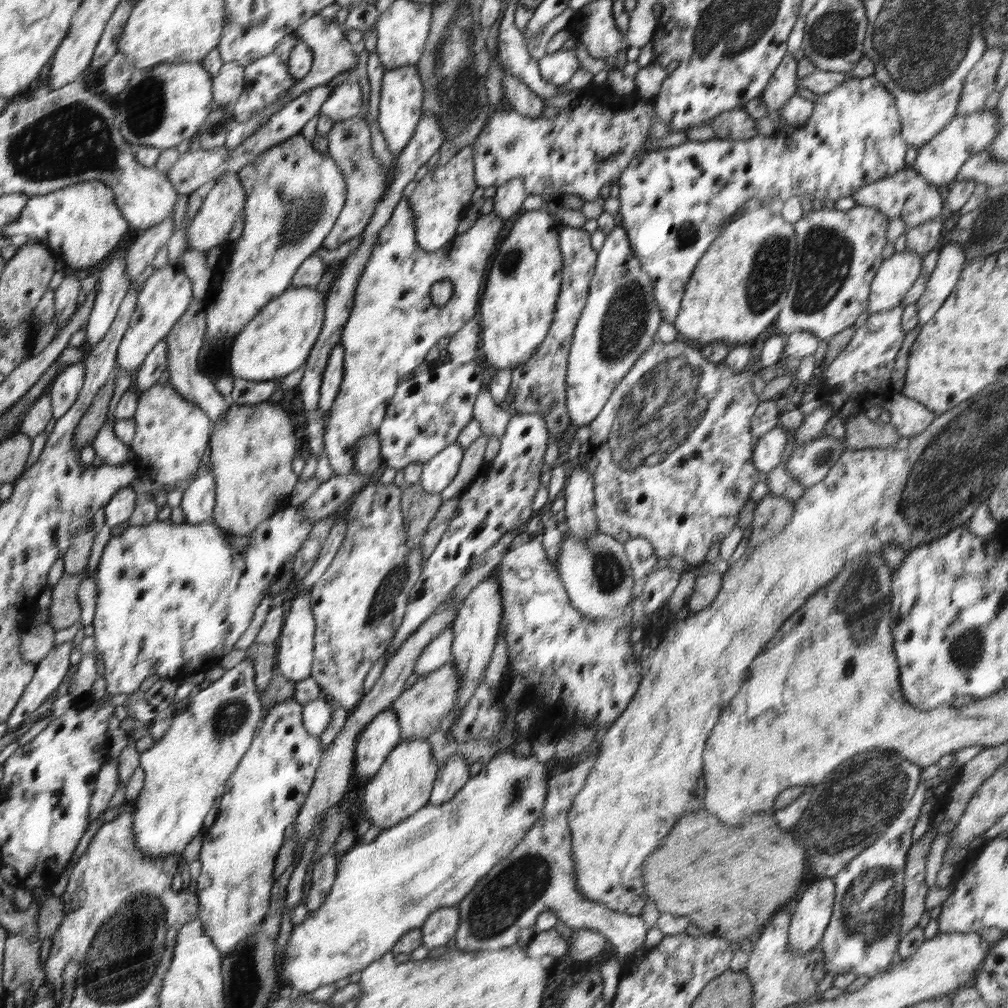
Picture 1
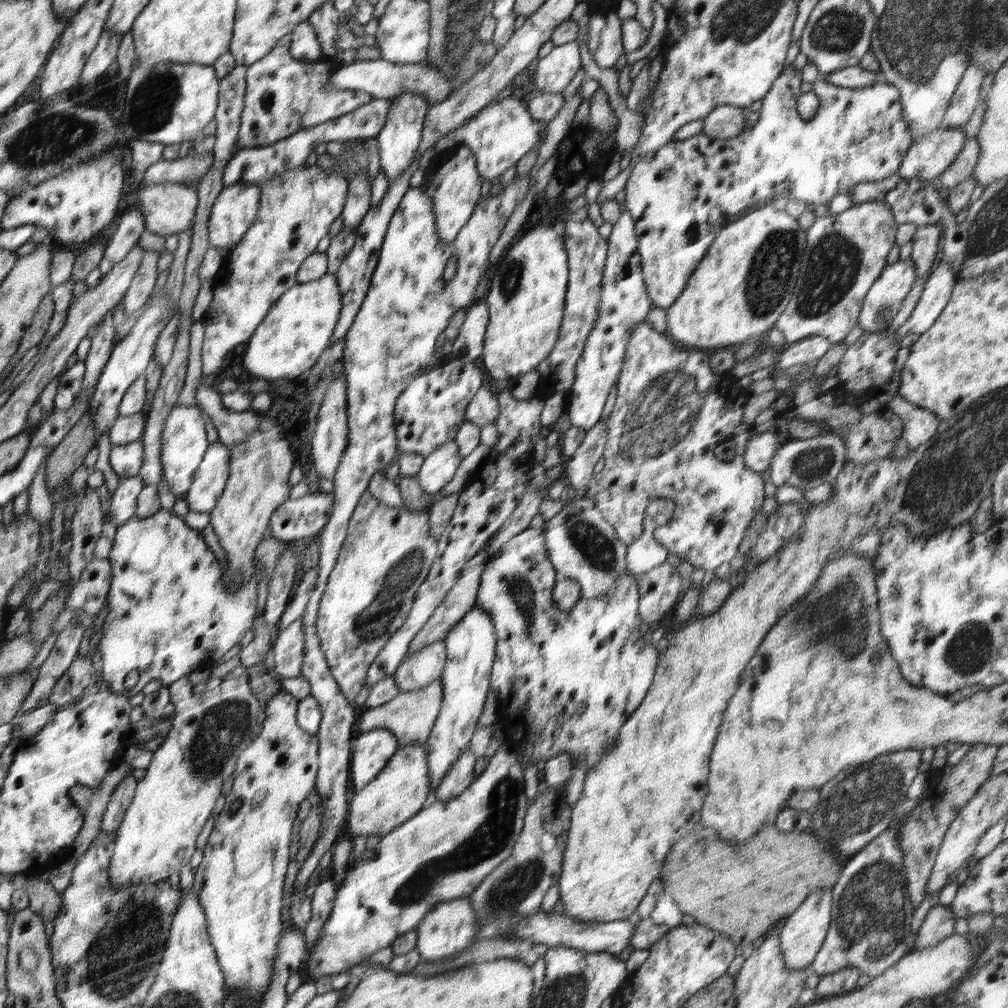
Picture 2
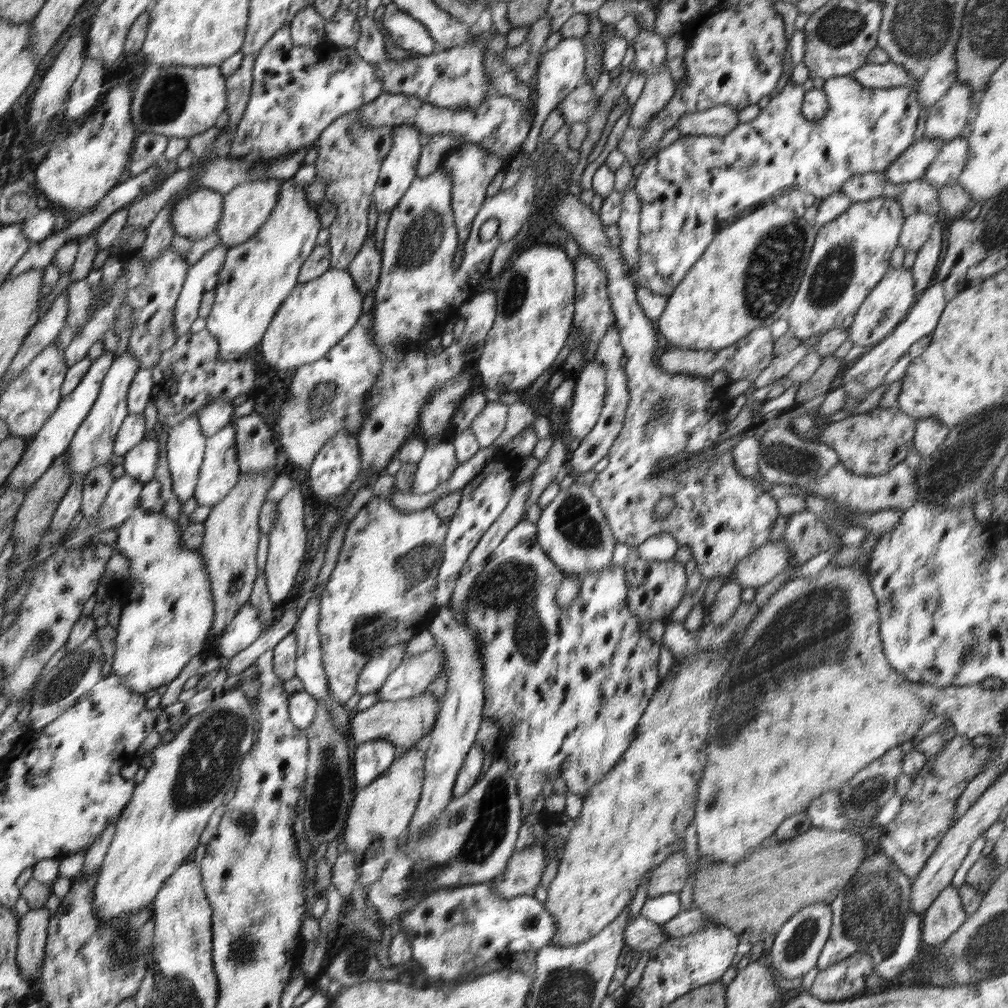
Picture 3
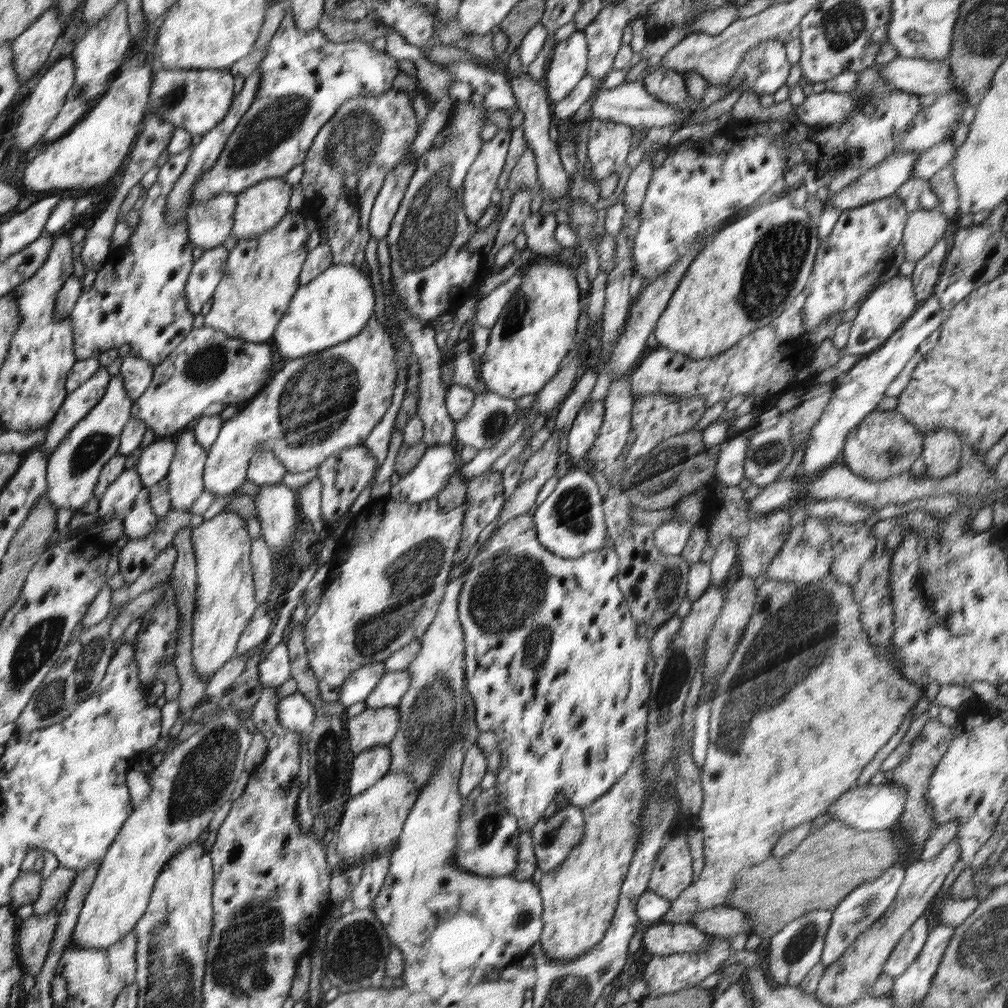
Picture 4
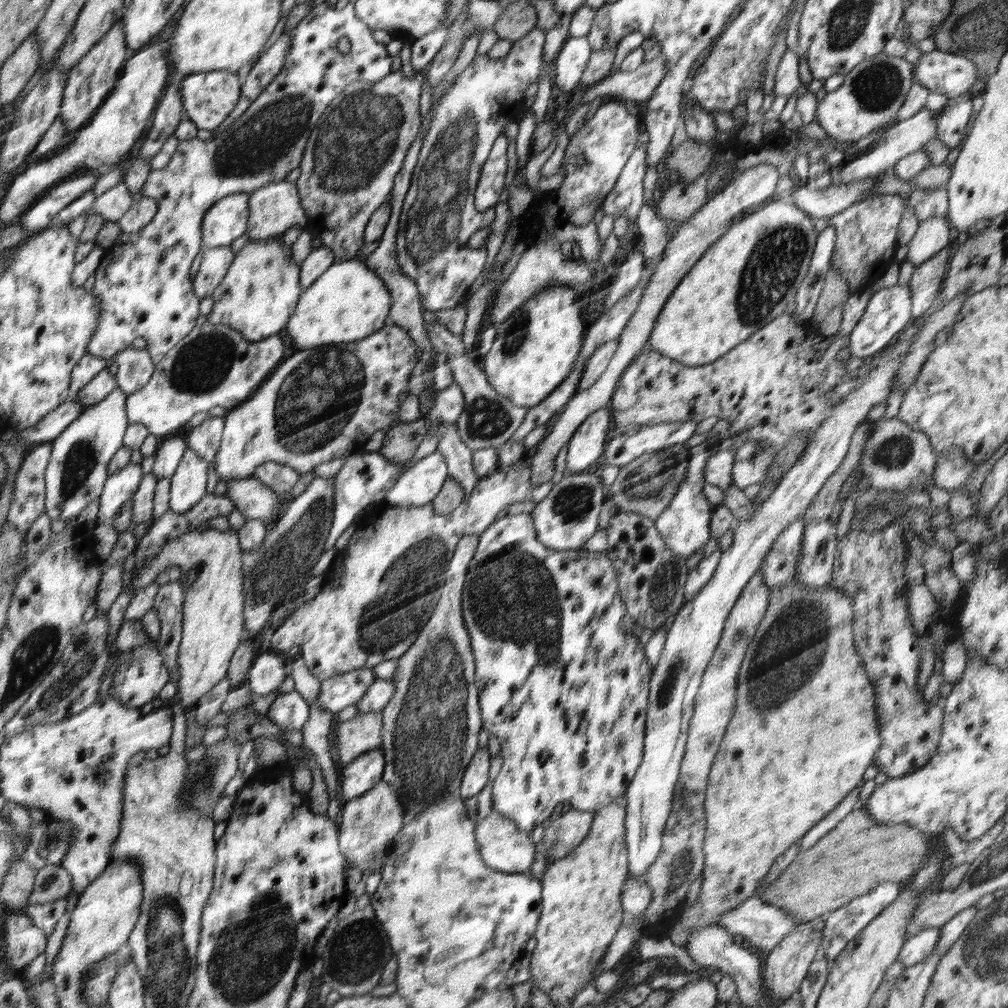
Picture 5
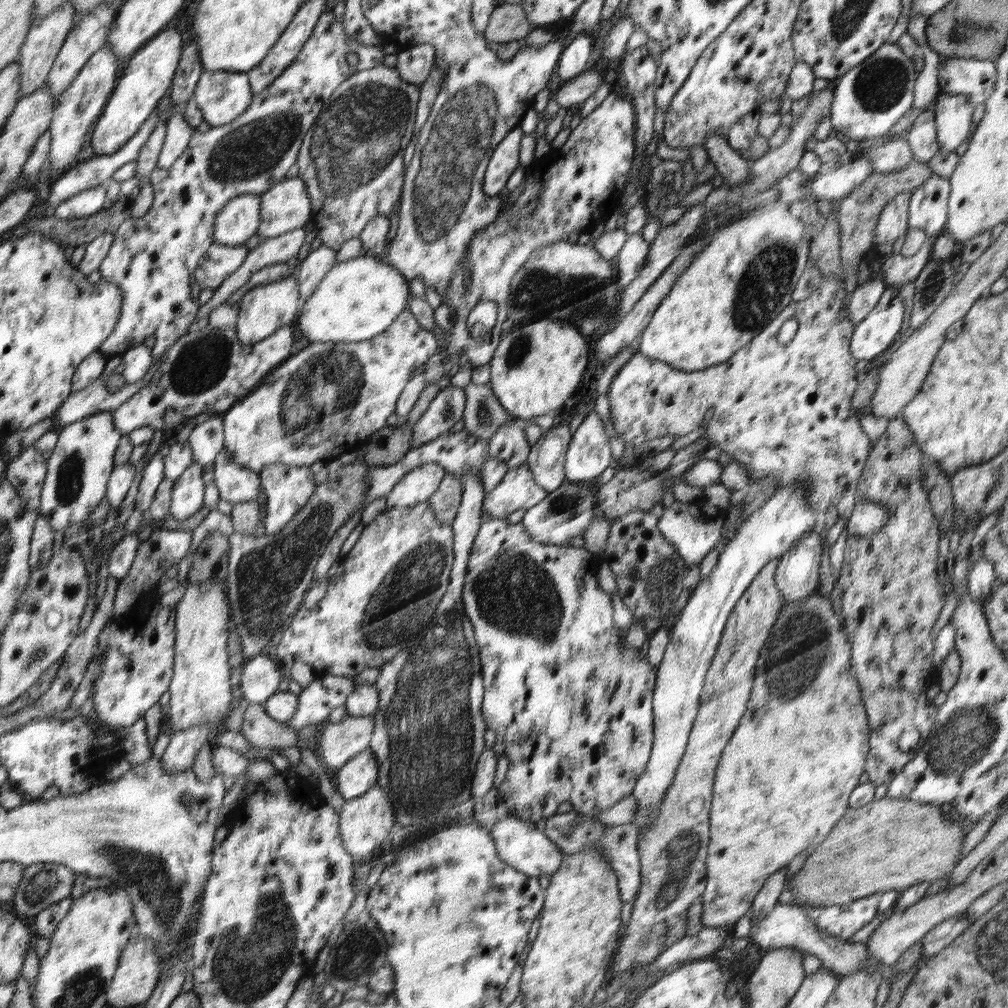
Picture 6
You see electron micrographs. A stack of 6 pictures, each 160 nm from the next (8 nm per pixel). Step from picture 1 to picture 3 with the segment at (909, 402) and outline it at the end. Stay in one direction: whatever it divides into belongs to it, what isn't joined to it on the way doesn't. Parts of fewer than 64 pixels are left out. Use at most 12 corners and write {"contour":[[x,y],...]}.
{"contour":[[936,418],[916,422],[913,449],[938,453],[950,428]]}

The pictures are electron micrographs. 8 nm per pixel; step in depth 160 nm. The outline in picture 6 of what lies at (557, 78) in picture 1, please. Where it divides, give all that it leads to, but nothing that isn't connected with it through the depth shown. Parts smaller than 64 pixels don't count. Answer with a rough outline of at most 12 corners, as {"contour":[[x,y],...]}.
{"contour":[[572,34],[557,63],[563,82],[585,72],[593,34]]}

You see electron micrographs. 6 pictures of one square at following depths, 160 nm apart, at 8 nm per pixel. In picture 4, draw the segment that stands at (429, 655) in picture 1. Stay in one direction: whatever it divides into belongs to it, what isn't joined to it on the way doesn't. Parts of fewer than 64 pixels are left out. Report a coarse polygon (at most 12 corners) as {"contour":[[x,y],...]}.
{"contour":[[407,670],[387,671],[367,708],[397,707],[408,691]]}

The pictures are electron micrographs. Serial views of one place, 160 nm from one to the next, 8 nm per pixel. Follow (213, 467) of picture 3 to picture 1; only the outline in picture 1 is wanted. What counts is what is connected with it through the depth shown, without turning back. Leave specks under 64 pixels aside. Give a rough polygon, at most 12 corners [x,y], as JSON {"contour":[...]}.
{"contour":[[200,465],[180,508],[188,524],[212,520],[216,474]]}

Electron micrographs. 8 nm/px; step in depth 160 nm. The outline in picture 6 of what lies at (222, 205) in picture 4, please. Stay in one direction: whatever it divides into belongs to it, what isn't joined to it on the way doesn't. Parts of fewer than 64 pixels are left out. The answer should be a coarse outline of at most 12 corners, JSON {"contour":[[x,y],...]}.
{"contour":[[260,195],[231,198],[214,219],[213,242],[244,245],[258,233]]}

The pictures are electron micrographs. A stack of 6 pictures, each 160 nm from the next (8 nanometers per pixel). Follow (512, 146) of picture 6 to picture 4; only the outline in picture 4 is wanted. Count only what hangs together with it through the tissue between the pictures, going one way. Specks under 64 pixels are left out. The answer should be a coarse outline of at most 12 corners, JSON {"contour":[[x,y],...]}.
{"contour":[[511,131],[482,143],[460,200],[468,222],[493,208]]}

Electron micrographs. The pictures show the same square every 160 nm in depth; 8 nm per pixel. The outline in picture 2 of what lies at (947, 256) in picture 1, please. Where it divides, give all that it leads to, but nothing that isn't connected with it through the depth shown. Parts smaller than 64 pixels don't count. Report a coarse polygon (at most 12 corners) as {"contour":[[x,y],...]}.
{"contour":[[940,260],[910,317],[895,330],[902,344],[921,335],[948,304],[956,281]]}

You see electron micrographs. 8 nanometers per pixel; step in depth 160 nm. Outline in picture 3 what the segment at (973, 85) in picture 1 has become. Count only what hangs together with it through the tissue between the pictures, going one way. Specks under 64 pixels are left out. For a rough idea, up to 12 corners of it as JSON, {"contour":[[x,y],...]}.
{"contour":[[956,82],[927,109],[924,139],[958,137],[973,107],[971,86]]}

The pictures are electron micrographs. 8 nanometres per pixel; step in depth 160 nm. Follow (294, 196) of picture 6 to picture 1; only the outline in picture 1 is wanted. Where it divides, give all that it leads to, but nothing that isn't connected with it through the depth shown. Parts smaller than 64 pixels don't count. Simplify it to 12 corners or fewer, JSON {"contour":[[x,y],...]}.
{"contour":[[238,174],[222,175],[187,228],[190,249],[227,245],[247,193]]}

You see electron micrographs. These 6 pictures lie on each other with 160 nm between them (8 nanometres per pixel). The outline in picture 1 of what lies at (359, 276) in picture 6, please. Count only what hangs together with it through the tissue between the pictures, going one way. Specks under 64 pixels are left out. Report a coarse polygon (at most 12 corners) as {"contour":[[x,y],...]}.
{"contour":[[292,287],[240,331],[235,380],[280,379],[304,366],[326,293]]}

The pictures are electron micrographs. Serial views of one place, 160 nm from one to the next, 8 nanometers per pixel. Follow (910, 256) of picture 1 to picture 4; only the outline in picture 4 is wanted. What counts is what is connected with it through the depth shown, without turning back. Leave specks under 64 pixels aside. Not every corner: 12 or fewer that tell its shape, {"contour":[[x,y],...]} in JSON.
{"contour":[[897,274],[865,297],[846,354],[884,344],[917,307],[911,277]]}

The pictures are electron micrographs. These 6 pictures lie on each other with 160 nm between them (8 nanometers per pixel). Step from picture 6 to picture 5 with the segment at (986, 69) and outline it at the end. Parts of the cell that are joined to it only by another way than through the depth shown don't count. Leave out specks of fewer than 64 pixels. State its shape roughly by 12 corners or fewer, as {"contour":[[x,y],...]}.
{"contour":[[933,50],[920,56],[913,82],[949,99],[970,96],[978,66]]}

